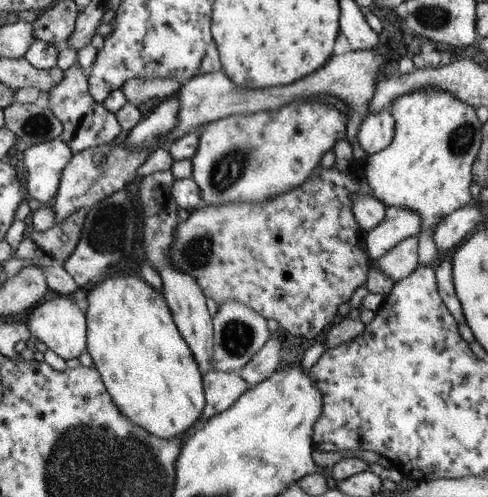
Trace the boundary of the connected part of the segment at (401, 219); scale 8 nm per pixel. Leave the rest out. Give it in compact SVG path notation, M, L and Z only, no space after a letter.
M386 207L385 219L373 229L366 232L365 239L368 244L368 252L371 252L374 261L392 250L396 244L405 238L416 237L421 231L423 218L418 211L406 207Z

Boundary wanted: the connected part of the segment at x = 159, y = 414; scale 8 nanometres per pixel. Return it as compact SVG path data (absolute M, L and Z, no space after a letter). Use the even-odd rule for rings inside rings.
M120 273L91 285L87 301L87 349L117 407L137 425L156 432L152 434L156 438L188 434L203 414L205 388L202 388L199 364L194 362L194 352L179 331L166 297L148 281Z

